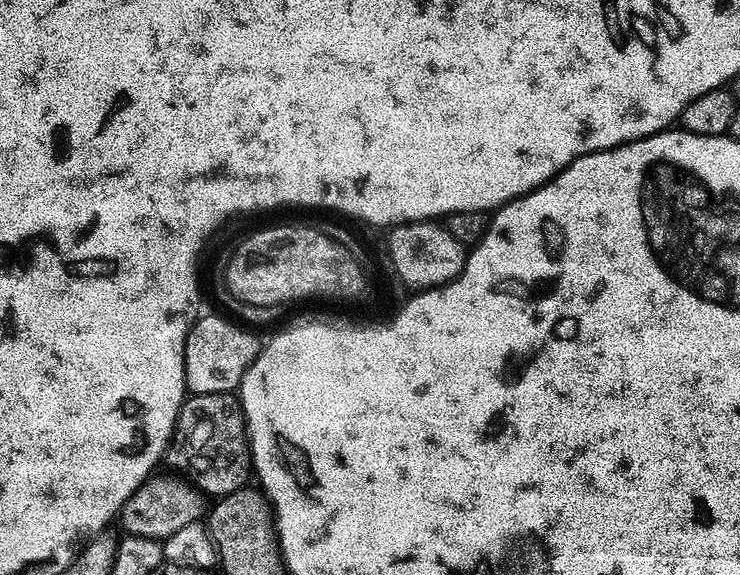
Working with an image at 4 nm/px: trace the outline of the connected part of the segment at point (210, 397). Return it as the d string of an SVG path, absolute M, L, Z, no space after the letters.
M231 392L189 395L180 407L166 464L167 460L170 467L189 471L187 479L205 497L229 496L234 490L245 487L252 472L252 453L248 451L248 433L239 399Z

